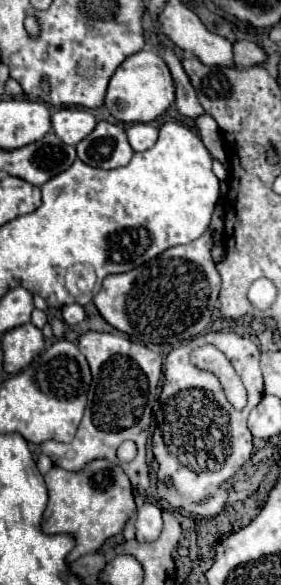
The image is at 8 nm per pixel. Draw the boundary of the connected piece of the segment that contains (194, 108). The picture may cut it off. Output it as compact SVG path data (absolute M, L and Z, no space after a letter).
M165 50L165 62L173 74L173 80L175 80L175 88L177 88L177 108L183 116L189 116L189 118L197 118L199 114L203 114L203 108L197 100L197 94L195 94L195 88L191 86L179 58L175 56L173 50Z

